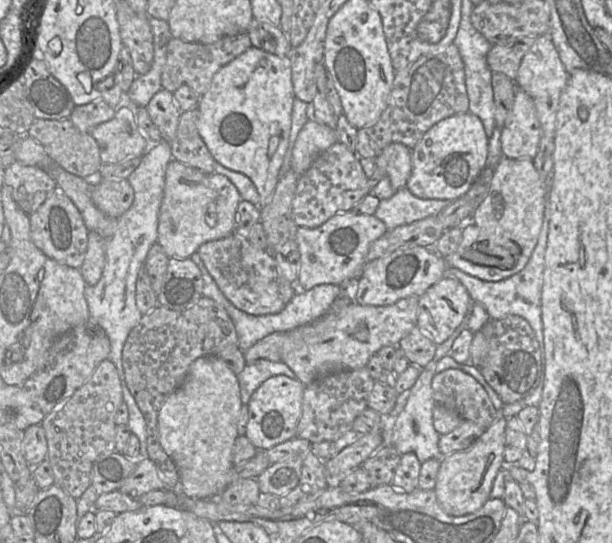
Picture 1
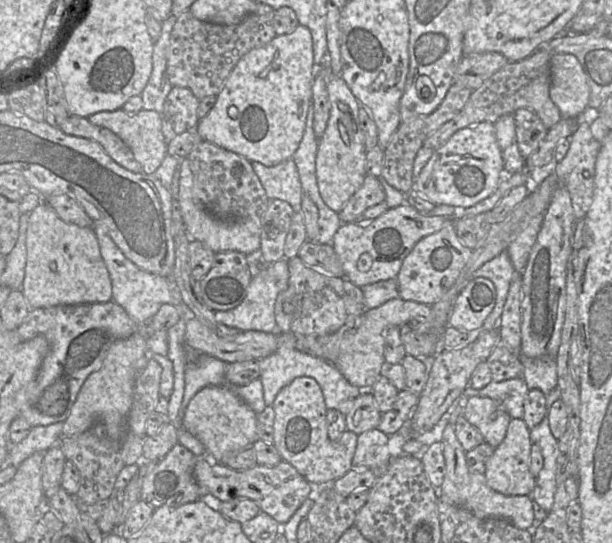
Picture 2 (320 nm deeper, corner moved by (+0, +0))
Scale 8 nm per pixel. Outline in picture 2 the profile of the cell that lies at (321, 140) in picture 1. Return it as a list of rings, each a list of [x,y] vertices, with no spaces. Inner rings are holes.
[[[332,75],[327,83],[330,115],[323,136],[318,139],[316,179],[325,204],[339,213],[362,186],[365,176],[366,146],[359,122],[360,103],[340,75]]]

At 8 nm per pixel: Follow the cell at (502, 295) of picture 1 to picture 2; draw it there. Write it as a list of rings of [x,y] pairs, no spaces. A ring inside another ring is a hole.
[[[520,355],[524,367],[523,379],[529,390],[539,389],[545,395],[557,386],[557,364],[554,358],[529,358]]]

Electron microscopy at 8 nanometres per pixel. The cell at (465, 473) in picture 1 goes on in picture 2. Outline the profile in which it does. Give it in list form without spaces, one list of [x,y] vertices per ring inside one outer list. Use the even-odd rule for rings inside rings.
[[[512,418],[505,438],[486,461],[484,476],[487,485],[504,495],[530,495],[536,484],[536,477],[530,472],[532,445],[530,429],[526,423],[523,419]]]

